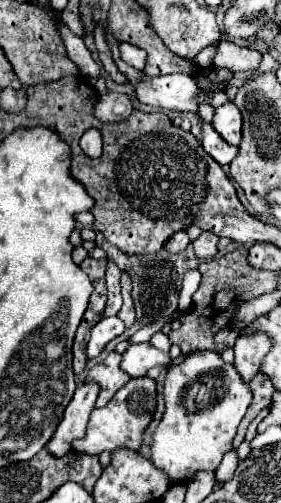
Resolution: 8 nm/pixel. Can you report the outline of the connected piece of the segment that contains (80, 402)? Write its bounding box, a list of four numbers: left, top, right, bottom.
[48,381,100,455]

